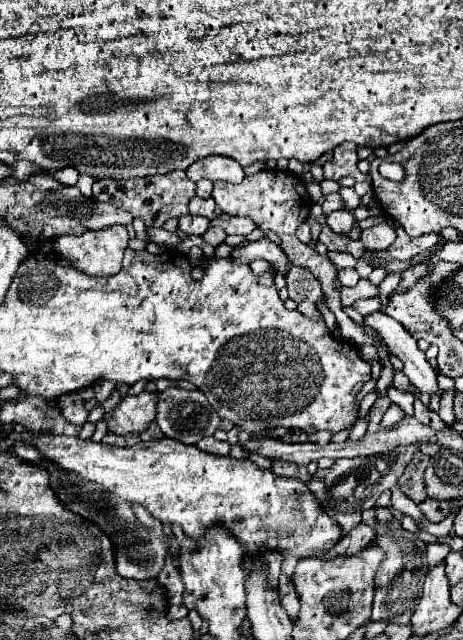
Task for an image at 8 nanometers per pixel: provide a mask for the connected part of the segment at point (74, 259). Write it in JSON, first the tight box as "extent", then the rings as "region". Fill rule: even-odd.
{"extent":[54,225,128,277],"region":[[[112,225],[108,229],[100,231],[86,231],[84,235],[64,235],[54,241],[54,249],[58,249],[62,259],[68,259],[76,269],[94,275],[94,277],[106,277],[114,275],[122,267],[122,255],[128,245],[128,231],[122,225]]]}

